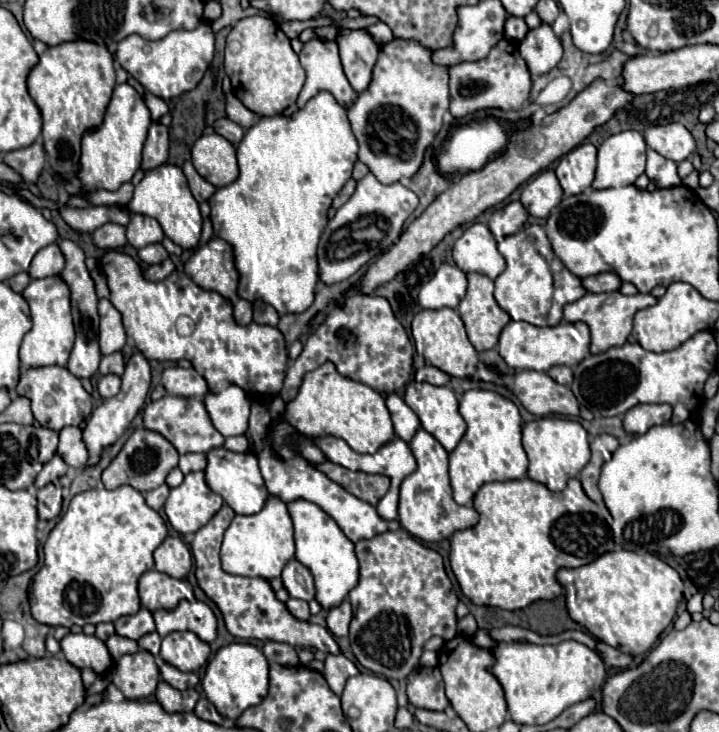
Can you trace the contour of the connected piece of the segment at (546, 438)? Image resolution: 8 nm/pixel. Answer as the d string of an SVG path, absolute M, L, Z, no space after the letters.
M544 417L532 423L526 423L522 429L522 443L529 460L528 477L532 481L546 485L550 491L562 491L568 479L576 477L582 471L582 467L590 461L588 433L574 419Z

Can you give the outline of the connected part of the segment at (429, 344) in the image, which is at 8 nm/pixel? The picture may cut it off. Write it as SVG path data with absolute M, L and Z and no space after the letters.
M436 309L436 311L420 311L412 321L412 337L416 343L416 351L424 355L426 363L438 367L440 371L452 377L472 377L478 365L478 353L466 337L464 323L454 309Z

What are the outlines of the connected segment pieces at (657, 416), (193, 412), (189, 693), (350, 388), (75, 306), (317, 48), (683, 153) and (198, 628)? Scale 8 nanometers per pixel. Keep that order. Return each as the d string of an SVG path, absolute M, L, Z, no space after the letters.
M636 405L624 415L624 429L630 435L640 435L654 425L662 425L670 421L672 407L668 405Z
M164 395L158 401L152 401L150 405L146 405L144 413L144 427L148 427L150 431L156 431L160 435L164 435L180 455L184 453L208 453L216 447L224 445L224 437L220 435L220 431L212 425L212 419L206 411L204 399L202 397L174 397L174 395Z
M160 681L156 687L156 701L162 705L164 711L168 713L178 713L178 711L194 711L200 695L196 689L186 689L178 691L170 687L166 681Z
M324 363L304 377L296 399L286 405L284 419L288 419L302 435L340 437L358 453L372 455L394 439L394 427L384 397L364 383L342 377L332 363Z
M60 239L58 247L66 259L66 265L60 273L62 281L68 285L70 289L70 301L72 301L72 319L74 319L74 327L76 327L76 343L68 361L68 371L76 377L86 377L90 379L96 371L98 371L98 363L102 359L100 349L98 349L98 297L96 297L96 287L94 287L94 279L90 277L86 263L84 263L84 251L70 239Z
M312 39L312 41L308 41L308 43L304 43L304 49L302 49L302 53L300 53L300 63L302 63L302 67L304 67L304 71L306 71L306 83L304 83L300 95L298 95L296 104L288 107L283 112L285 116L290 116L295 113L299 107L304 107L306 101L312 99L312 95L316 95L316 93L320 93L320 91L330 91L342 107L346 107L346 109L352 107L352 103L356 101L358 93L350 87L344 71L342 71L340 55L338 55L338 43L336 43L336 41Z
M682 123L650 127L650 129L646 129L644 139L650 149L658 151L662 157L672 159L676 163L688 159L696 151L694 137Z
M180 601L176 611L156 611L154 621L160 637L166 637L172 631L192 631L202 641L212 643L218 635L218 619L210 605L202 601Z

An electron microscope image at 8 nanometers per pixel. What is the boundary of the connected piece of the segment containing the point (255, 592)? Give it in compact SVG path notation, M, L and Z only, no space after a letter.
M224 505L202 529L196 531L194 541L192 541L192 555L196 561L196 579L202 591L218 605L218 609L224 615L226 629L240 639L270 639L270 641L282 641L292 647L314 647L322 653L332 653L340 655L340 647L330 635L326 627L312 625L308 621L300 623L298 619L292 619L288 615L288 609L284 603L280 603L266 579L248 579L248 577L238 577L238 575L228 575L220 567L220 543L222 535L228 529L228 525L234 519L234 511Z

